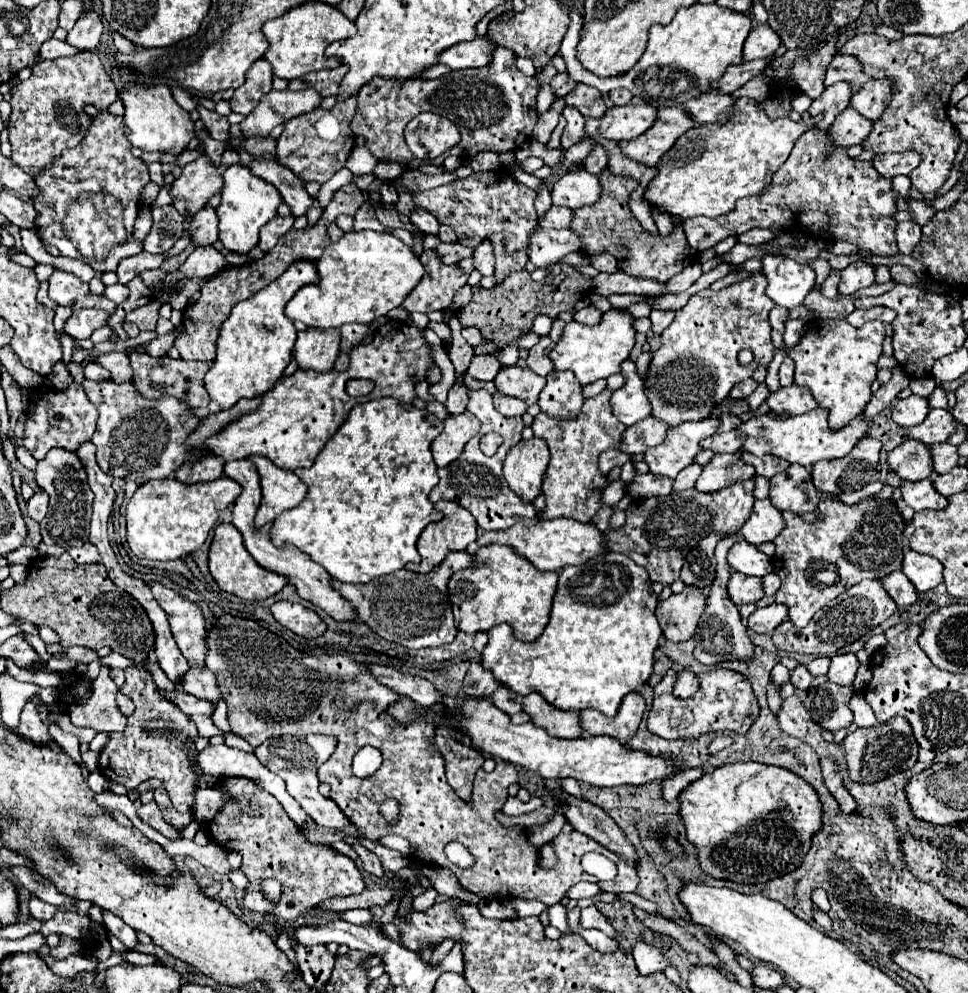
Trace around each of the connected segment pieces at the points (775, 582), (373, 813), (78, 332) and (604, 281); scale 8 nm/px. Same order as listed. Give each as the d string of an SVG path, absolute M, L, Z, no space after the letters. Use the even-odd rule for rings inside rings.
M771 572L771 574L767 574L763 578L763 592L765 592L765 596L773 596L779 590L779 586L781 586L781 580L779 580L777 574Z
M223 616L217 620L213 630L207 636L207 668L217 676L219 690L223 694L223 700L229 708L229 724L235 734L245 738L253 748L261 746L267 738L281 736L281 734L327 734L327 736L337 736L339 744L335 754L327 760L327 766L321 766L317 770L319 782L327 782L331 786L329 798L341 808L341 812L349 818L351 824L357 826L357 836L377 842L379 838L387 834L399 834L407 838L413 846L419 848L417 860L423 864L435 864L441 868L449 868L455 872L459 884L477 894L483 900L505 900L505 898L535 898L541 900L547 906L557 904L565 892L581 882L593 882L597 884L603 892L635 892L637 888L637 870L631 862L625 862L617 854L609 852L595 840L587 838L585 834L579 832L559 832L551 844L557 856L557 864L553 868L543 868L539 864L539 850L529 842L525 828L521 826L511 826L505 828L501 822L497 822L495 814L501 810L501 806L507 802L507 788L511 784L517 784L517 770L513 764L499 760L493 772L483 772L479 770L475 776L475 786L473 786L473 802L467 804L457 798L457 794L451 790L445 778L445 766L443 766L443 756L439 750L435 750L435 724L427 718L417 718L411 722L397 722L389 714L389 706L399 702L399 696L391 692L387 686L379 684L373 674L369 674L369 668L355 662L351 656L341 656L341 654L321 654L321 656L311 656L311 654L301 654L293 646L289 646L283 638L277 634L269 632L267 628L259 626L255 620L243 620L237 616ZM363 746L375 746L381 756L383 764L381 768L369 776L369 778L357 778L351 772L351 760L357 754L359 748ZM395 798L401 804L401 818L395 826L387 824L385 818L379 814L379 806L383 800ZM449 842L459 842L463 844L475 858L475 864L471 868L459 868L453 862L447 860L443 848ZM585 852L601 852L609 860L613 860L619 868L619 878L613 878L609 882L599 882L597 878L589 876L581 868L581 856Z
M95 308L93 310L75 310L71 314L71 318L65 322L63 330L65 330L65 334L69 334L75 340L89 338L93 334L93 330L107 324L107 318L109 318L109 314L103 310L95 310Z
M617 270L615 274L603 274L599 272L593 278L593 292L601 296L609 294L659 294L661 282L647 280L647 278L633 278L625 272Z

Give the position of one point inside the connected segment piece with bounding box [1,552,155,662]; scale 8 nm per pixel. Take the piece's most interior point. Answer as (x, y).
(80, 603)

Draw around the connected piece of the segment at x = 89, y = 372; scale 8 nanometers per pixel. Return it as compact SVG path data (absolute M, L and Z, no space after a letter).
M89 362L84 367L84 375L86 379L93 381L110 379L110 373L107 370L105 370L103 367L99 366L99 364L94 362Z

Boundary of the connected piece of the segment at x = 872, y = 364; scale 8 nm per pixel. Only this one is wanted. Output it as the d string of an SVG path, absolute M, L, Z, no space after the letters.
M811 320L807 332L797 346L789 350L789 358L795 362L795 384L807 386L821 408L829 410L831 430L841 430L853 418L857 418L871 400L871 384L877 376L877 360L881 356L881 344L885 338L885 326L879 320L867 322L863 328L853 328L847 320Z

